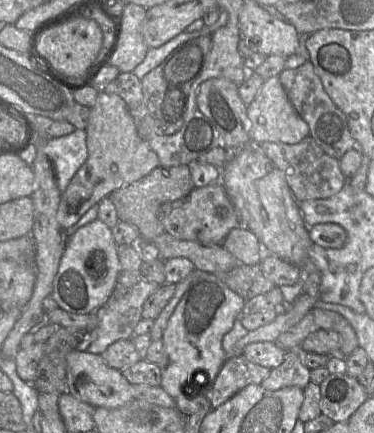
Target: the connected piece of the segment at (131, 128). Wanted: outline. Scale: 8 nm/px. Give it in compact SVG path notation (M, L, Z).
M98 92L85 130L88 158L61 192L56 214L64 229L75 225L93 205L99 204L112 191L136 182L160 165L157 154L139 136L125 101L117 94Z

